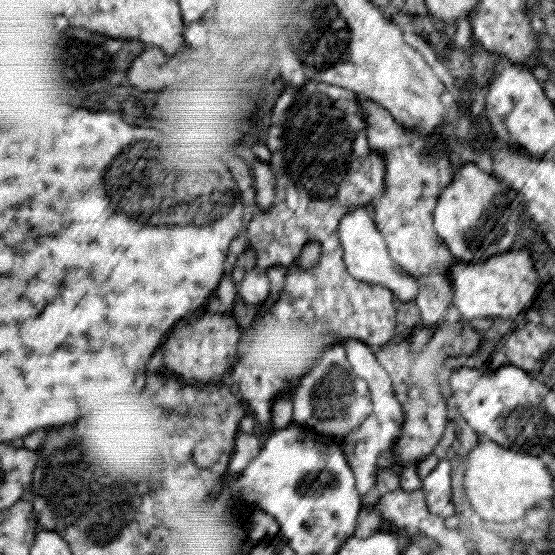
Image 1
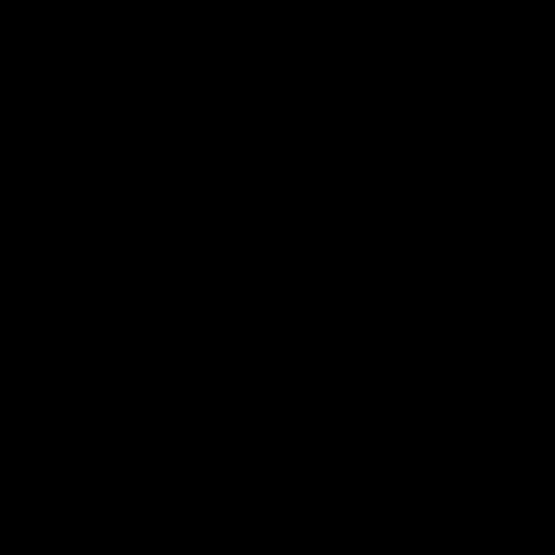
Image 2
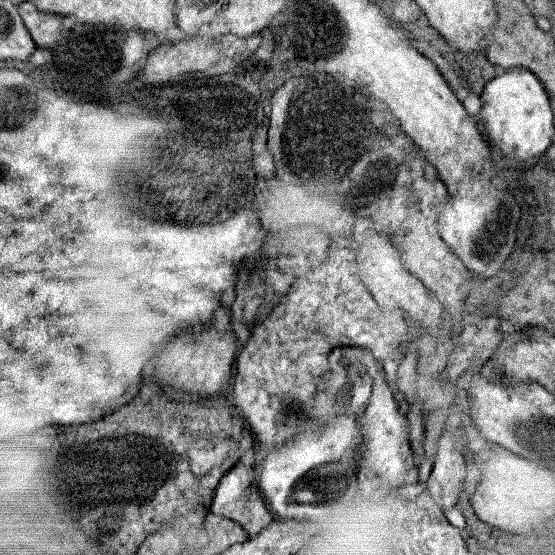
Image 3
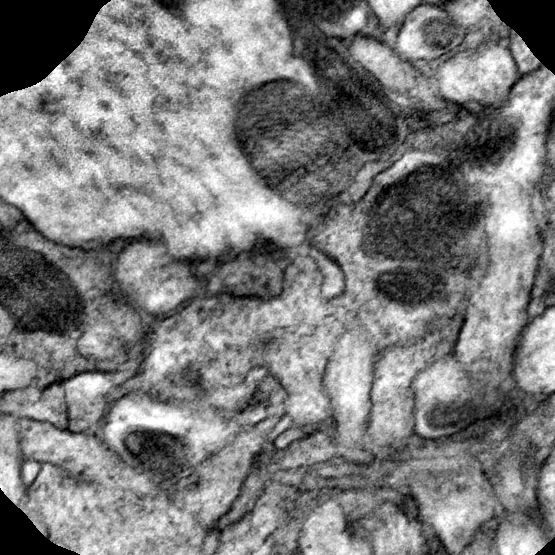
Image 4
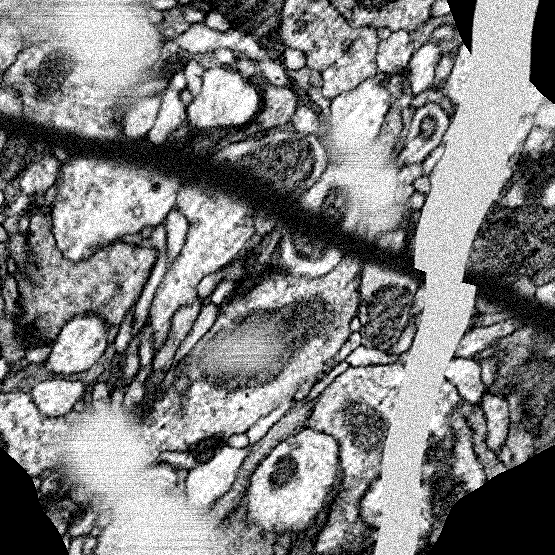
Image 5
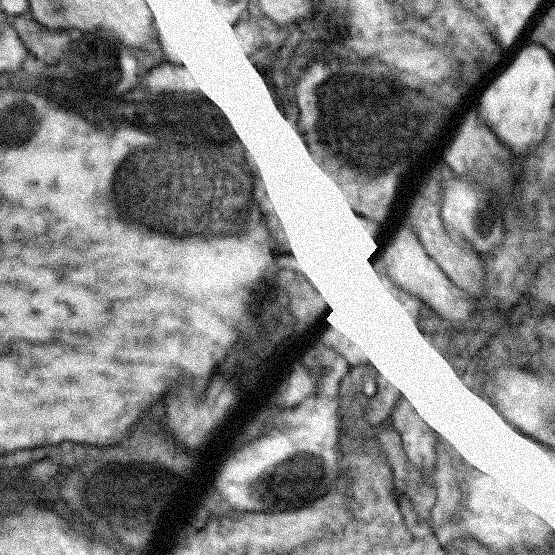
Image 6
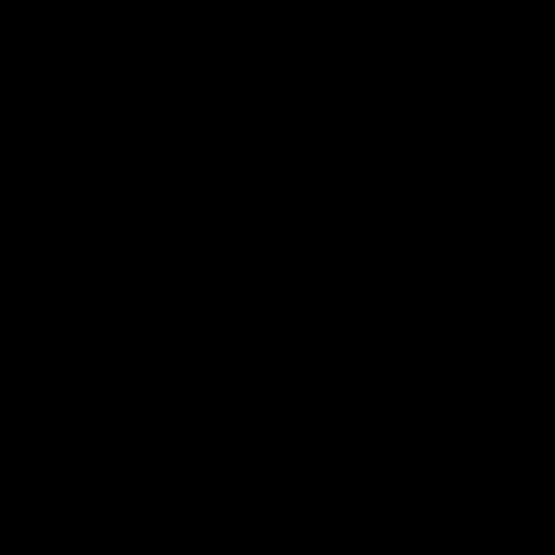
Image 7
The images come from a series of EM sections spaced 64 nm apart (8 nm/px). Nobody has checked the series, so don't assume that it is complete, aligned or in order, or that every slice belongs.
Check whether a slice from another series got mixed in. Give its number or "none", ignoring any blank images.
5

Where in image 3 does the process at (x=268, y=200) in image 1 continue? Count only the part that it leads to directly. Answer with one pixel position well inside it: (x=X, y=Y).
(x=262, y=159)

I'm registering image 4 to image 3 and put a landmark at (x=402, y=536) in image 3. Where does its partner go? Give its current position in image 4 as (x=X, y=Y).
(x=168, y=543)

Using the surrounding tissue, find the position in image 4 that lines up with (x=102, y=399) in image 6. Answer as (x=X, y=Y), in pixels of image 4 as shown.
(x=78, y=206)

